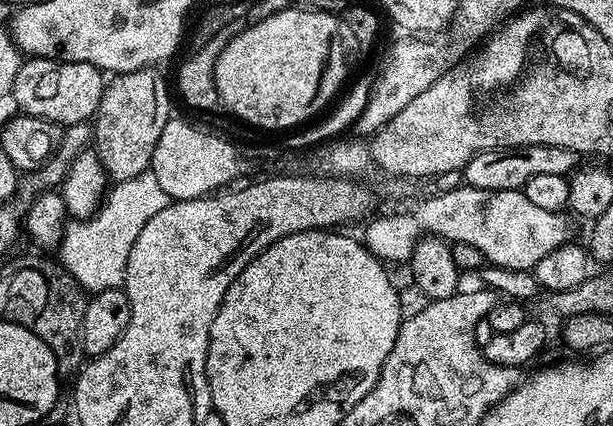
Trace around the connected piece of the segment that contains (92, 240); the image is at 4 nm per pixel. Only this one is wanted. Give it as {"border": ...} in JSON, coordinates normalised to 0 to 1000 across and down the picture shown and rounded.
{"border":[[[246,401],[228,406],[220,420],[189,427],[176,446],[157,500],[114,516],[108,526],[96,568],[98,620],[147,690],[199,676],[207,646],[207,599],[214,599],[214,580],[220,580],[227,542],[233,542],[240,514],[266,495],[277,469],[272,448],[259,439],[259,420]]]}

